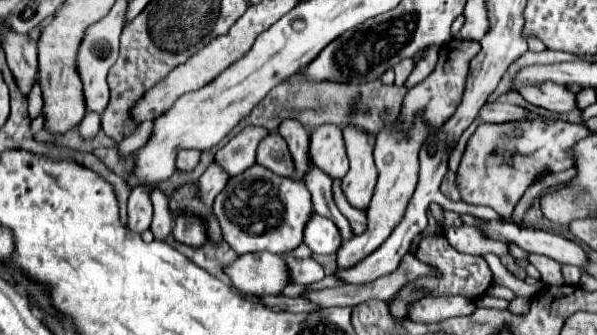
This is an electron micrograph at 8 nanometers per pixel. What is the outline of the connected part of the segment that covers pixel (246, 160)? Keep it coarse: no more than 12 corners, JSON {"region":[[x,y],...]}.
{"region":[[246,127],[216,151],[214,163],[230,177],[256,163],[268,131]]}

